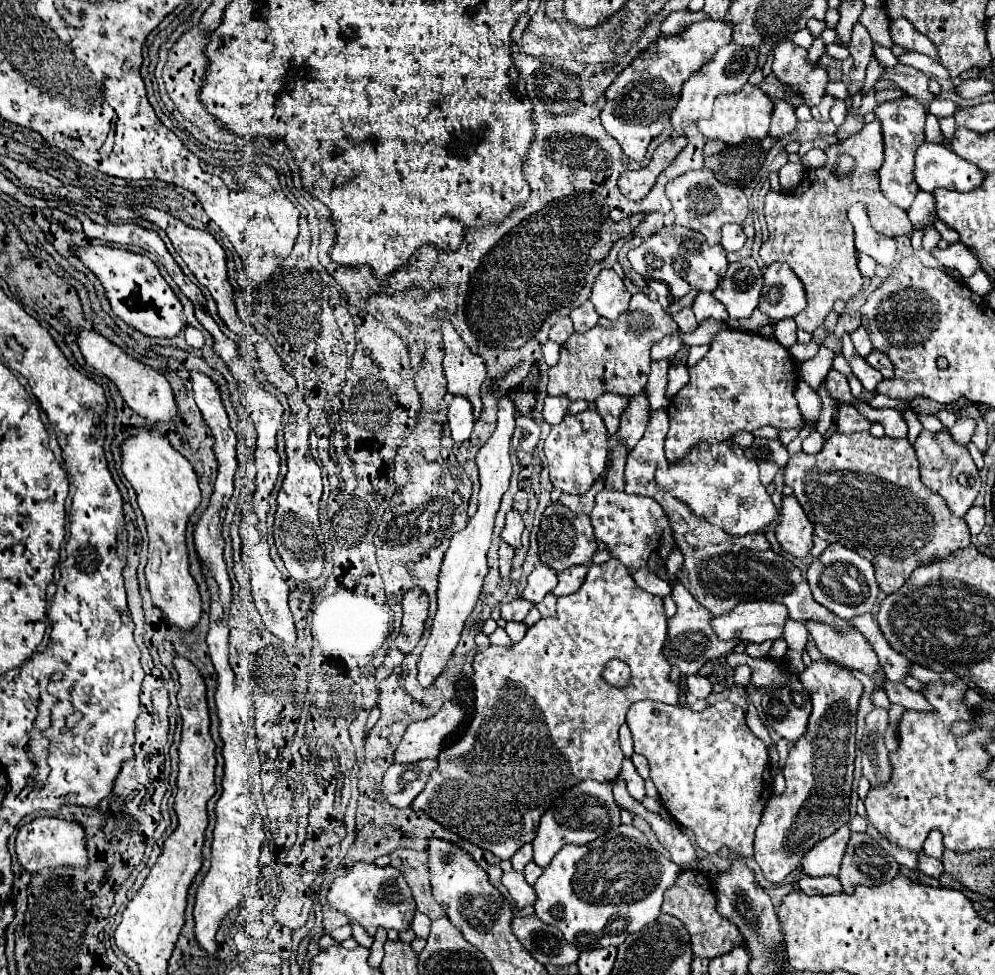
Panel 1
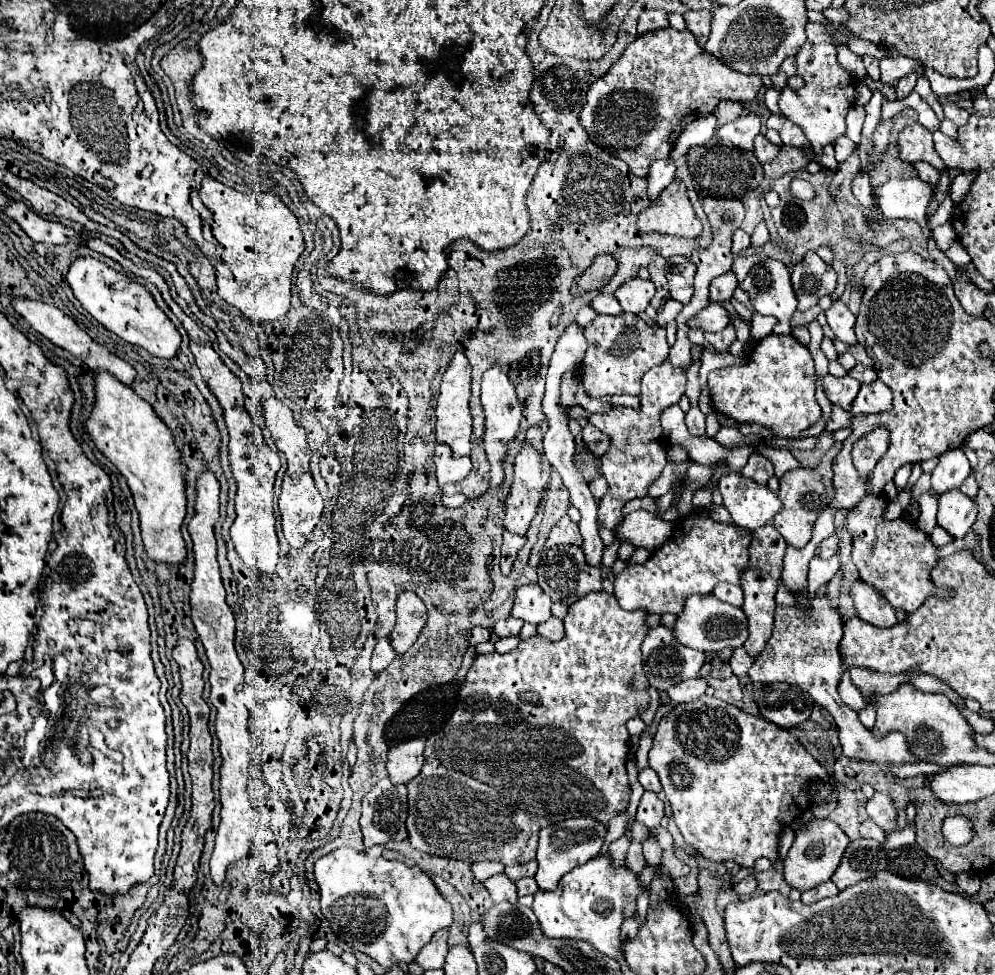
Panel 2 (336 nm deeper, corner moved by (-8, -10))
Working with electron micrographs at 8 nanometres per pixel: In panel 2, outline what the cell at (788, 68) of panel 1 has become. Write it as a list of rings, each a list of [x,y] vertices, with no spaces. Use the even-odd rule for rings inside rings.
[[[807,22],[805,34],[807,34],[807,40],[799,48],[797,56],[791,56],[789,60],[785,60],[785,64],[781,64],[779,72],[773,74],[771,80],[773,80],[773,88],[781,92],[779,110],[805,132],[815,154],[821,154],[825,144],[833,144],[839,136],[845,134],[845,116],[851,104],[855,102],[857,82],[847,70],[839,66],[837,48],[829,40],[829,34],[825,32],[823,24]],[[791,76],[801,76],[805,82],[797,92],[793,92],[787,86],[787,80]]]

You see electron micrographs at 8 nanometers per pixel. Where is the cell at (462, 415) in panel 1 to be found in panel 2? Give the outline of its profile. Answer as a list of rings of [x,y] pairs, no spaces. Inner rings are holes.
[[[437,444],[435,446],[433,462],[435,462],[437,484],[441,488],[445,484],[455,484],[455,482],[463,480],[469,474],[469,470],[471,470],[471,460],[467,456],[465,458],[455,458],[447,444]]]

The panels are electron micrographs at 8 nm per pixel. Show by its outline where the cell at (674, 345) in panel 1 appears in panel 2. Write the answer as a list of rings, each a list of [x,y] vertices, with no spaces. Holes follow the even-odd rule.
[[[709,304],[701,312],[697,312],[697,316],[693,316],[693,320],[689,320],[689,324],[691,324],[691,328],[703,328],[705,332],[721,332],[721,328],[725,328],[729,324],[729,314],[723,306]]]

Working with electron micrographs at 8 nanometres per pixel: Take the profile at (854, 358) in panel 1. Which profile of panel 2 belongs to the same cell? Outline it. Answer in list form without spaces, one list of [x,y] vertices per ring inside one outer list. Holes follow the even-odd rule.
[[[875,380],[873,384],[861,386],[857,398],[853,400],[851,414],[853,416],[877,414],[877,412],[885,412],[889,408],[891,408],[891,392],[881,380]]]

